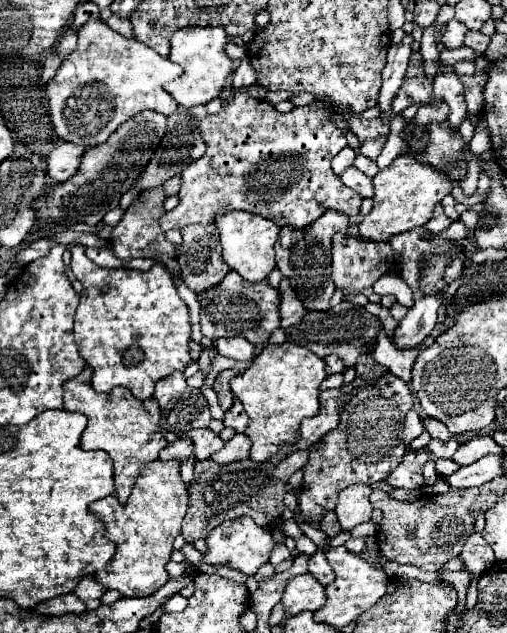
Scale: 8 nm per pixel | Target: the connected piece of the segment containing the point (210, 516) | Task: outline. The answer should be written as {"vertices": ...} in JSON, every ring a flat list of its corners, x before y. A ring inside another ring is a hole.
{"vertices":[[315,443,305,451,295,451,287,455,285,459,279,461,277,467,269,461,255,463,251,459,237,461,233,465,217,465,211,459,197,461,193,481,189,483,189,511,183,517,183,529,181,529,187,543,191,543,197,537,205,539,211,533,211,529,217,527,219,523,227,519,243,517,243,515,253,517,255,523,261,527,269,527,269,523,275,517,281,517,283,495,285,495,285,485,289,477,295,471,303,469,311,449,319,449,319,443]]}

